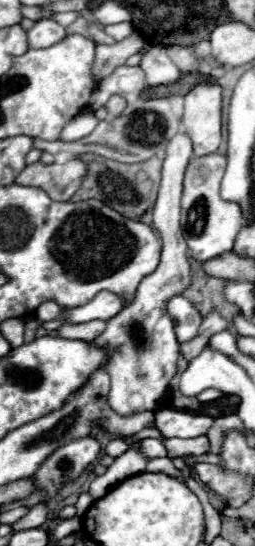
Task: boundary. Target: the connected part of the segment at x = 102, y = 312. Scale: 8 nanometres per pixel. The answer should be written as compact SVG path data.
M109 290L99 292L91 302L79 308L63 310L63 318L45 322L43 328L49 332L55 332L63 322L89 322L89 320L109 320L113 318L121 308L125 306L125 300L119 294L111 294Z

